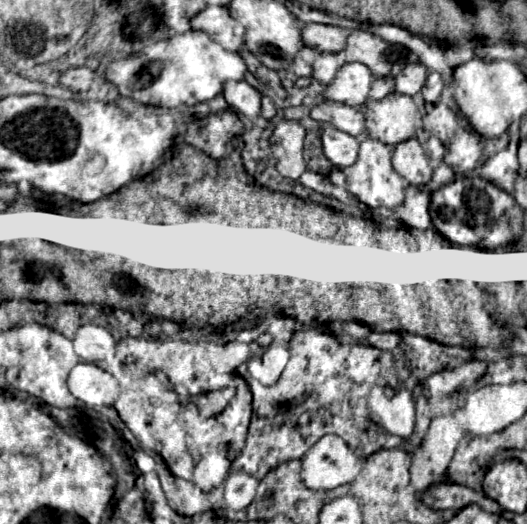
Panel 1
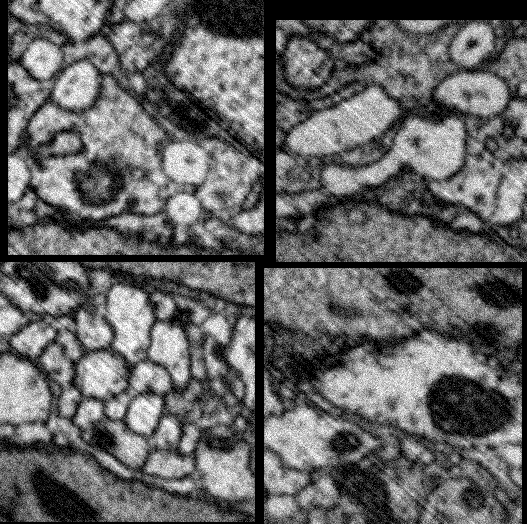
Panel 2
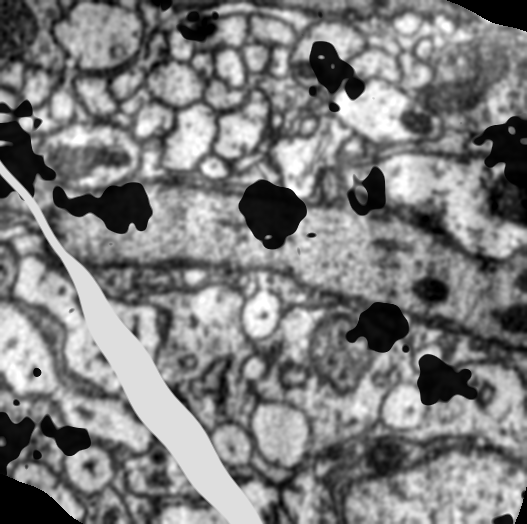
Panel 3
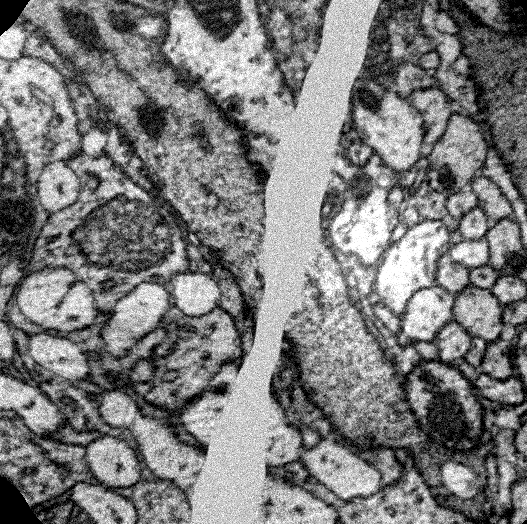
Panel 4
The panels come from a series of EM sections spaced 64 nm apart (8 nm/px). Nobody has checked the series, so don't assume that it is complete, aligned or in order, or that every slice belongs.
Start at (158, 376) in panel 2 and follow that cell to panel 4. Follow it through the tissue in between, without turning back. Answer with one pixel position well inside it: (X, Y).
(454, 278)

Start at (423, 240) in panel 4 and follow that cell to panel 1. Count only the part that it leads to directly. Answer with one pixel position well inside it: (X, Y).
(342, 149)

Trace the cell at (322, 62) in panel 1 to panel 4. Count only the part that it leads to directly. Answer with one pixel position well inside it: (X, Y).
(475, 225)

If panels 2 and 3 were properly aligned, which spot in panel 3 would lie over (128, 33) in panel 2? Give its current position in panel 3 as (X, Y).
(296, 508)

